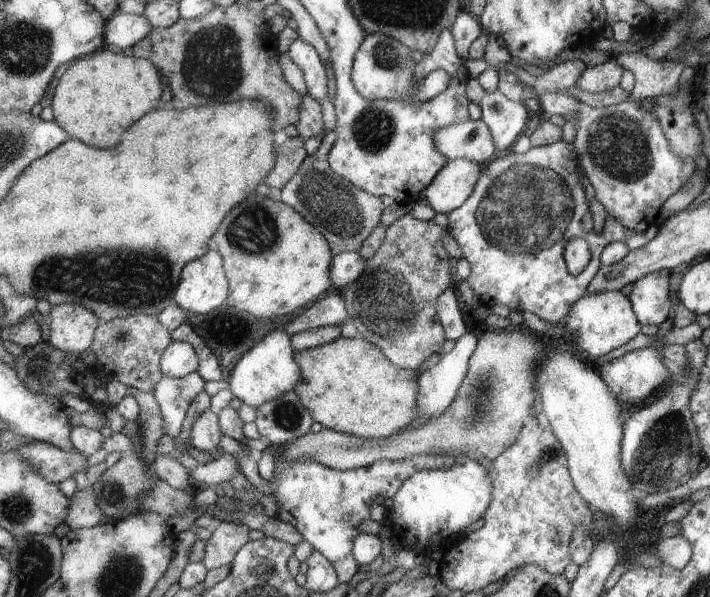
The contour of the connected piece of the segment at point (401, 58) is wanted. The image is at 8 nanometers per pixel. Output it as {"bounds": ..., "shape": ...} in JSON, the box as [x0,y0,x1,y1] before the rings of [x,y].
{"bounds":[351,33,450,102],"shape":[[[373,33],[370,35],[363,35],[361,44],[354,54],[354,69],[351,73],[351,78],[354,80],[356,90],[360,95],[363,95],[366,99],[371,100],[400,100],[400,102],[428,102],[432,100],[434,96],[441,94],[450,83],[450,76],[439,69],[436,72],[431,73],[427,77],[424,77],[422,82],[416,84],[415,81],[415,67],[416,62],[412,60],[412,52],[403,43],[398,42],[394,38],[390,38],[387,35],[379,33]]]}

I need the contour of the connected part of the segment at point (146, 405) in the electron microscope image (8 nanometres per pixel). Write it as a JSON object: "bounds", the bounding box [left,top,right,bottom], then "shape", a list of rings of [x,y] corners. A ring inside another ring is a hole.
{"bounds":[128,388,164,465],"shape":[[[128,388],[128,395],[131,395],[140,408],[140,420],[142,424],[142,442],[144,448],[140,456],[153,465],[156,459],[156,450],[158,450],[158,441],[164,436],[164,424],[160,416],[158,402],[152,393],[144,393],[136,388]]]}

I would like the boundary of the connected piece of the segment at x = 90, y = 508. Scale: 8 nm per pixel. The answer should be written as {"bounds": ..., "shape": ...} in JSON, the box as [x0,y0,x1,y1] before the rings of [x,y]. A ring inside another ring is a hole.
{"bounds":[64,486,106,530],"shape":[[[89,486],[71,498],[70,513],[64,523],[70,530],[90,529],[106,519],[98,506],[98,500]]]}

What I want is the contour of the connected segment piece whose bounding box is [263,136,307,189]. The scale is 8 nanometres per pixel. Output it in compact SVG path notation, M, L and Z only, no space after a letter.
M280 137L278 146L279 157L275 169L264 178L266 186L276 189L284 187L284 184L298 172L300 164L304 162L307 153L304 140L301 137Z

